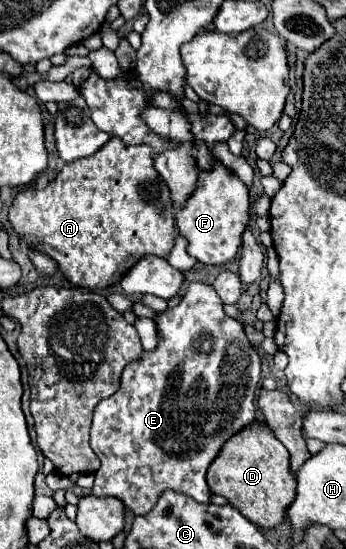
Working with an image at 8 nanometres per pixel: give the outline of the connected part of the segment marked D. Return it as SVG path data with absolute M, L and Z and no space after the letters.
M253 423L239 431L227 445L223 445L217 459L207 471L207 485L211 493L223 495L239 513L243 513L257 527L273 529L285 523L285 511L295 501L297 481L289 471L289 453L275 441L267 423Z

